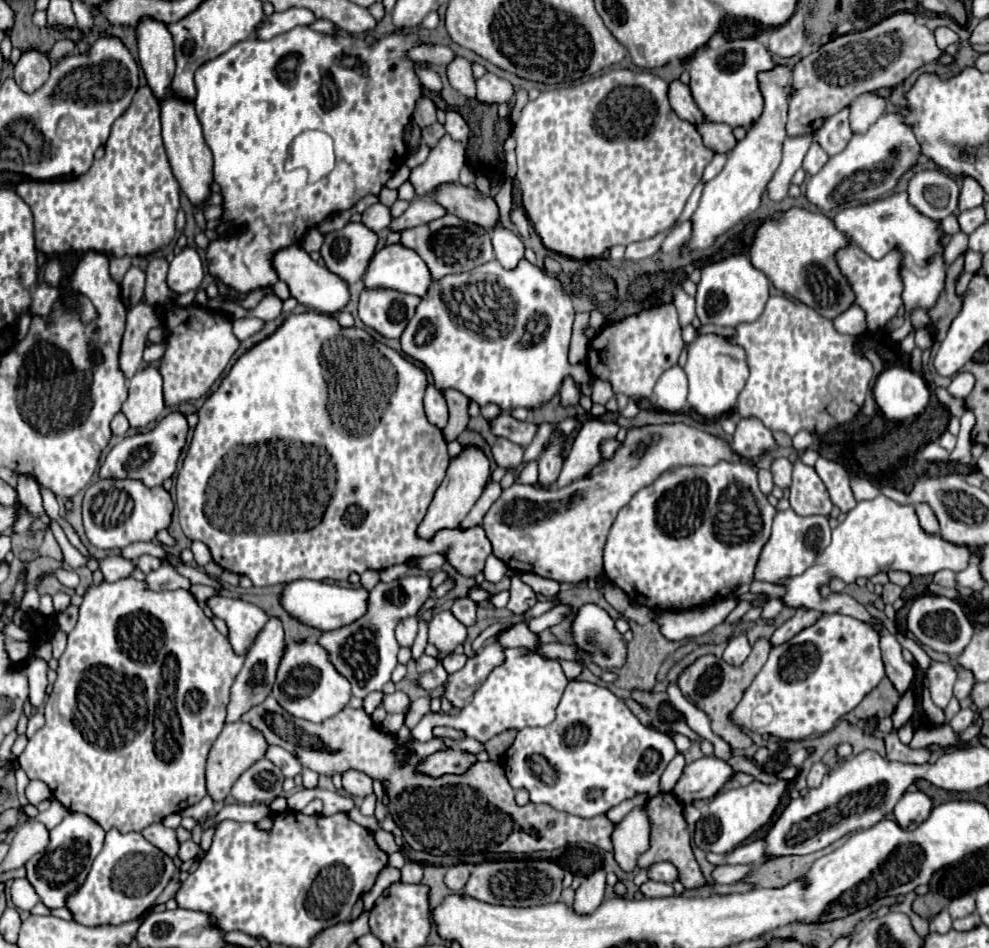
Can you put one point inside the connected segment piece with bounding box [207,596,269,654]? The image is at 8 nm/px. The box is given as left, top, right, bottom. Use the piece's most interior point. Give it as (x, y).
(244, 620)

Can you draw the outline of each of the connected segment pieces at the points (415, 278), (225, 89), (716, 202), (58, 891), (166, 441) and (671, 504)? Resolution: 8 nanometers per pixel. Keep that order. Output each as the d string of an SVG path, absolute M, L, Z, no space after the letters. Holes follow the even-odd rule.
M393 244L381 248L371 258L363 282L369 290L391 288L405 294L425 296L431 276L429 268L425 268L425 262L421 256L417 256L417 252L401 244Z
M293 28L293 32L285 32L281 36L275 36L273 40L245 40L241 44L235 44L231 50L227 50L225 54L221 54L219 58L215 60L209 60L207 64L203 64L197 72L195 72L195 86L197 86L197 98L195 98L195 110L197 110L197 118L203 126L203 136L205 136L205 142L207 146L211 148L213 152L213 174L215 174L215 182L221 186L221 194L225 198L223 206L225 206L225 222L221 228L217 228L217 232L225 232L229 228L237 230L237 234L229 236L227 240L211 240L209 248L207 248L207 262L209 262L209 272L221 280L223 284L229 284L233 290L237 292L251 292L255 288L263 288L263 286L273 286L275 294L282 301L288 299L291 294L287 284L281 284L281 280L277 280L277 274L273 272L273 266L271 266L271 258L273 258L273 252L289 246L289 244L297 244L299 236L303 236L309 228L315 228L319 222L323 222L329 214L333 212L343 212L343 210L351 210L361 198L365 198L367 194L377 194L385 182L391 178L391 174L407 160L407 144L403 140L403 134L405 134L405 128L411 124L411 114L415 110L415 104L417 100L423 96L423 86L419 82L419 76L417 76L417 66L421 68L427 68L429 64L427 62L415 62L415 60L409 60L405 54L423 44L423 40L419 38L417 32L401 32L401 34L391 34L391 36L383 36L383 38L377 38L373 44L367 44L363 38L357 38L357 36L323 36L311 28ZM305 130L321 130L325 134L329 134L335 142L335 168L333 172L315 182L315 184L309 184L307 182L307 172L287 172L285 170L285 162L289 160L289 146L293 142L293 138Z
M775 66L773 72L763 72L759 76L761 92L765 98L765 108L757 124L753 124L747 136L737 142L737 148L729 154L725 168L717 178L705 184L699 206L691 216L691 238L679 248L681 254L691 254L695 250L711 248L713 242L729 232L733 226L743 222L761 206L761 196L767 190L769 180L773 178L779 162L781 148L785 140L785 122L787 122L787 84L791 82L791 72L787 66Z
M69 812L63 822L49 832L49 844L43 852L35 854L25 866L27 866L27 880L33 884L37 894L41 896L41 902L47 908L63 908L65 896L73 892L73 888L79 888L85 882L85 876L89 874L89 868L95 860L95 856L103 848L105 832L103 828L91 820L85 814Z
M171 412L153 430L149 430L145 434L127 436L119 444L115 444L99 470L99 478L141 480L149 488L163 484L163 480L171 478L177 468L177 460L179 460L181 448L185 446L187 432L189 432L189 426L187 426L185 416L179 412Z
M717 462L713 466L675 466L667 472L663 472L657 480L653 480L649 486L641 488L627 506L623 506L609 530L607 536L607 544L605 544L605 574L607 578L617 584L633 602L643 604L655 612L665 612L665 610L693 610L693 608L701 608L707 604L713 604L721 598L725 598L727 594L735 592L739 586L743 584L751 584L753 582L753 570L757 566L759 554L763 550L763 546L767 544L769 536L771 536L771 522L773 516L777 514L777 510L767 502L767 496L759 490L757 486L757 472L747 466L747 464L733 464L733 462Z

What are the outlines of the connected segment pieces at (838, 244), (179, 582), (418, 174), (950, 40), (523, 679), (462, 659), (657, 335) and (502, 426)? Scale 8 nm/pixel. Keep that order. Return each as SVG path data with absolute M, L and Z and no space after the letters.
M791 208L781 220L765 220L759 226L749 250L749 260L757 270L767 274L777 290L833 320L855 304L855 292L835 260L837 250L849 244L849 236L839 232L833 220L825 214L809 212L805 208Z
M161 564L157 570L149 572L145 576L145 584L149 590L177 590L177 588L183 588L183 590L189 590L191 588L191 582L187 578L183 578L181 574L175 572L175 568L171 564Z
M445 136L427 156L427 160L411 170L409 182L415 188L415 196L433 196L441 184L457 184L461 164L465 164L465 146L453 142L449 136Z
M937 28L935 30L935 40L937 40L937 46L941 48L941 50L945 50L947 46L951 46L951 44L957 44L957 34L955 32L951 32L949 28Z
M509 648L509 652L505 652L505 664L489 674L489 678L475 692L471 704L467 704L455 716L442 712L427 713L411 730L411 736L415 740L426 742L431 740L433 728L441 726L463 730L469 738L475 738L485 744L489 738L503 730L551 724L557 700L561 698L561 692L565 690L567 682L569 680L563 674L559 662L543 660L541 656L525 656L525 648Z
M447 654L447 656L441 660L443 668L445 668L449 674L461 670L461 668L465 666L465 662L467 662L467 656L465 656L465 654Z
M663 304L629 316L623 322L601 328L589 344L587 366L589 372L601 380L609 380L615 392L635 398L649 398L659 376L677 364L685 342L681 340L681 326L673 304Z
M503 412L501 416L489 420L489 428L491 428L491 434L493 436L503 436L523 448L527 448L537 432L537 426L531 424L531 422L521 422L521 420L515 420L511 418L509 412Z

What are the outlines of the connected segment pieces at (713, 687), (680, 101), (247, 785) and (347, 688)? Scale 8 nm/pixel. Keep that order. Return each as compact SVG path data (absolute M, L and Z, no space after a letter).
M759 638L753 644L753 650L751 650L749 658L741 666L731 666L723 660L717 660L715 656L703 656L689 670L685 670L679 678L679 688L685 694L685 698L689 702L693 702L697 708L701 708L703 712L707 712L707 716L711 718L713 732L717 736L721 736L725 742L729 742L733 750L745 750L745 748L753 746L753 740L747 734L743 734L741 728L737 728L735 724L729 724L729 712L737 706L745 688L753 682L753 678L757 676L757 672L765 664L771 648L773 648L773 644L771 644L769 638Z
M675 80L675 82L669 84L669 100L671 100L671 106L673 106L675 114L677 114L681 120L691 122L691 124L695 124L695 126L699 126L699 124L705 122L705 120L703 120L705 116L703 116L703 112L699 110L699 106L695 104L695 100L693 100L693 96L691 96L691 90L689 90L685 84L681 84L679 80Z
M267 758L243 772L231 788L231 796L241 804L269 804L283 792L283 774Z
M307 640L303 644L289 642L277 670L273 698L295 718L303 718L309 722L323 722L347 706L351 698L351 684L333 668L333 664L329 664L327 652L317 642Z

